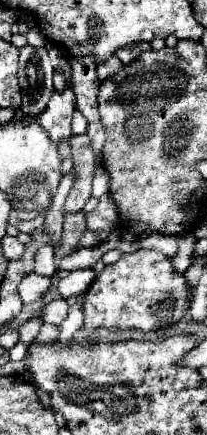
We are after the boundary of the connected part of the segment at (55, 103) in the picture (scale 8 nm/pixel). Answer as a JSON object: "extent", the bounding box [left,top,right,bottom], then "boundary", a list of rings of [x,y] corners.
{"extent":[40,89,76,145],"boundary":[[[64,89],[62,93],[58,91],[52,93],[46,111],[40,115],[40,125],[44,127],[54,145],[72,137],[70,119],[74,109],[76,109],[76,97],[72,89]]]}

